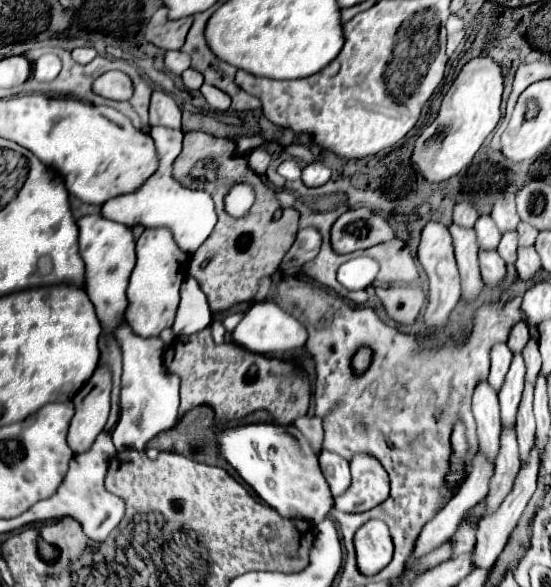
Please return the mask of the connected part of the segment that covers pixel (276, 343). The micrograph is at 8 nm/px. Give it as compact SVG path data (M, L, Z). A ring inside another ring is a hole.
M255 303L245 313L243 321L235 327L233 339L235 339L235 343L243 345L245 349L249 349L253 353L285 353L285 351L293 351L293 349L299 349L299 347L305 345L307 329L305 329L303 323L299 323L289 313L281 311L277 305L273 305L273 303Z

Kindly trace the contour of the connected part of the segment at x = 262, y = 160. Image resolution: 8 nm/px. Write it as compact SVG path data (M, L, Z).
M257 149L257 151L253 151L253 153L249 155L249 167L251 167L257 175L265 175L269 165L271 165L271 157L269 157L269 153Z

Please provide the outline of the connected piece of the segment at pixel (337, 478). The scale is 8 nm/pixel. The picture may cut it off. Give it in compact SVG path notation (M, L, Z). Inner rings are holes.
M323 451L319 455L319 465L321 465L321 473L325 475L333 497L339 497L341 493L345 493L345 489L351 485L351 475L349 475L349 463L331 451Z

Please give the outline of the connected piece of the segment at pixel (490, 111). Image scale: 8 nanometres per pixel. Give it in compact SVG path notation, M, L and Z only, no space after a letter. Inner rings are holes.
M475 57L461 69L459 77L453 81L451 89L441 101L437 119L415 141L415 149L411 155L411 161L429 183L443 183L473 161L473 155L479 151L501 117L501 93L501 69L489 57Z

